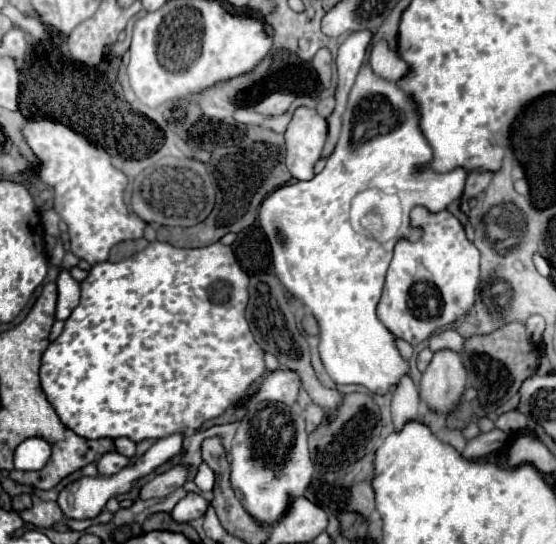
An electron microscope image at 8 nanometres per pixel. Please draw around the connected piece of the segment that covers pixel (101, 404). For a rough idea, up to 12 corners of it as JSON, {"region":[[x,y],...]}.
{"region":[[215,242],[95,264],[41,386],[75,434],[195,432],[265,374]]}

